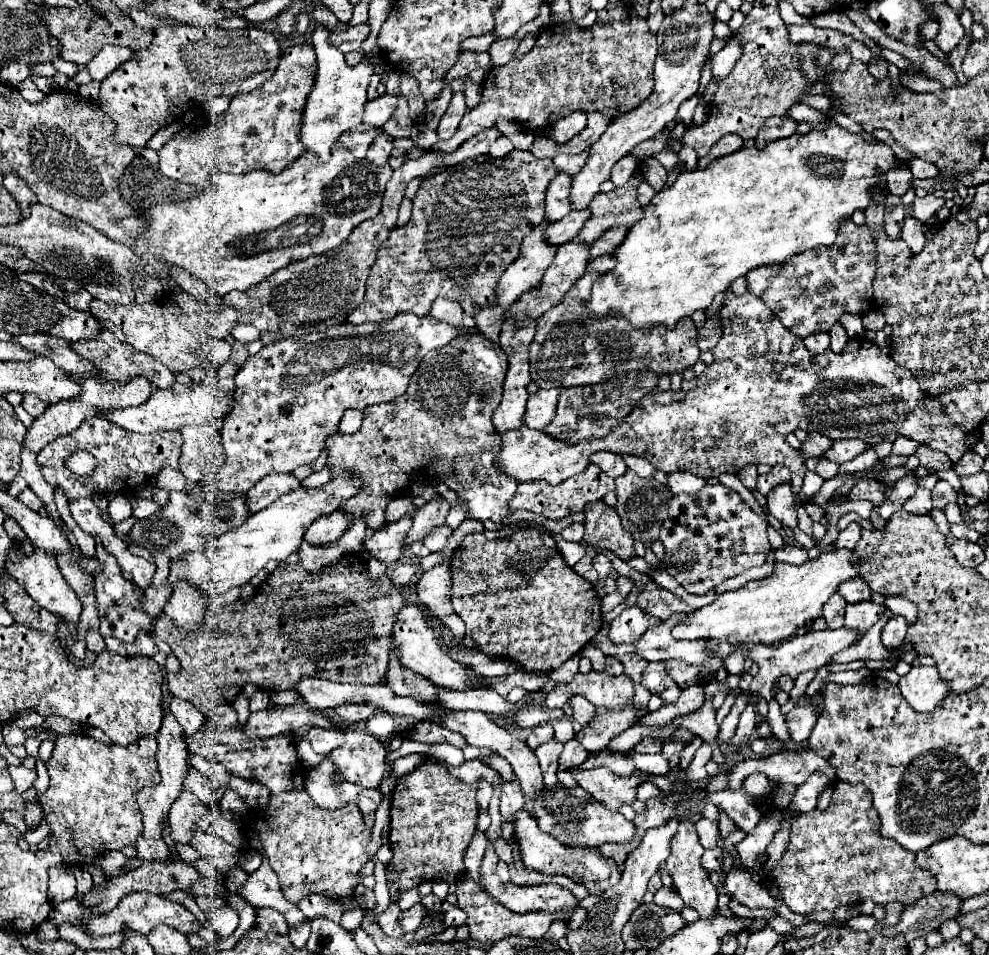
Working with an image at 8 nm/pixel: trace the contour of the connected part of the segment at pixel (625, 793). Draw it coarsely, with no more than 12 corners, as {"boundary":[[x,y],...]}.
{"boundary":[[606,767],[570,773],[582,789],[612,811],[636,801],[648,773],[620,777]]}

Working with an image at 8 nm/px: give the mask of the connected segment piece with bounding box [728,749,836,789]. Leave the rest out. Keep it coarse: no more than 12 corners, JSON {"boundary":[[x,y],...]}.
{"boundary":[[812,749],[784,751],[734,765],[728,789],[764,773],[776,783],[802,785],[834,767]]}

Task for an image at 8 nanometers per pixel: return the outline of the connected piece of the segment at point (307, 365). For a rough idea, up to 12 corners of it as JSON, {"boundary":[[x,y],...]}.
{"boundary":[[402,313],[262,347],[226,463],[250,491],[314,463],[346,409],[400,397],[464,327]]}

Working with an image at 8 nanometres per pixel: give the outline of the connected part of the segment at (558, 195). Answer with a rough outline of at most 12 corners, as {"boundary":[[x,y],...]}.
{"boundary":[[558,173],[546,191],[546,219],[570,213],[570,175]]}

